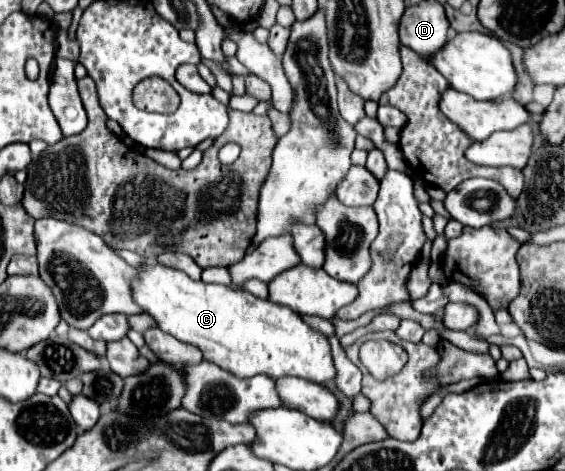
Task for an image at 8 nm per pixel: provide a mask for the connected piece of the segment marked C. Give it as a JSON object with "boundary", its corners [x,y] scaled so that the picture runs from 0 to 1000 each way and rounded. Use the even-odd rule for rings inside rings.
{"boundary":[[[262,554],[241,567],[241,588],[230,605],[237,639],[276,682],[280,699],[315,724],[354,737],[365,766],[379,766],[418,800],[467,792],[481,805],[531,800],[566,817],[595,805],[581,715],[552,699],[531,665],[520,665],[506,648],[457,635],[407,605],[340,597],[315,571]]]}

